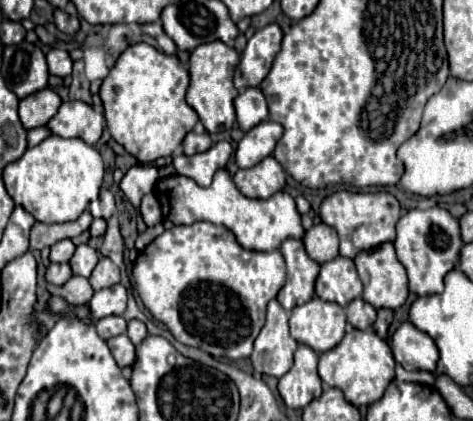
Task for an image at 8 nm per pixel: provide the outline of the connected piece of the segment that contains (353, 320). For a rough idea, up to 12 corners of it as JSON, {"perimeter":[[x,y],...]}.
{"perimeter":[[357,297],[347,305],[347,321],[367,329],[375,321],[375,307]]}

